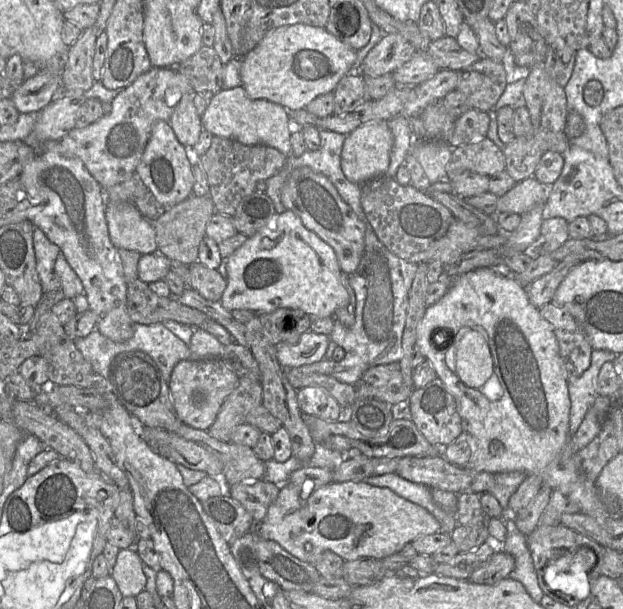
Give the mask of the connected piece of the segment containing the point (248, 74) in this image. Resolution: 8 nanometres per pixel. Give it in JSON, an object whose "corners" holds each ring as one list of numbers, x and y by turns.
{"corners":[[306,24,283,25,270,30,246,55,240,58,242,87,250,99,264,99,277,103,286,110,305,108,319,95,334,92,339,81,352,72,357,50,344,44,325,28]]}

